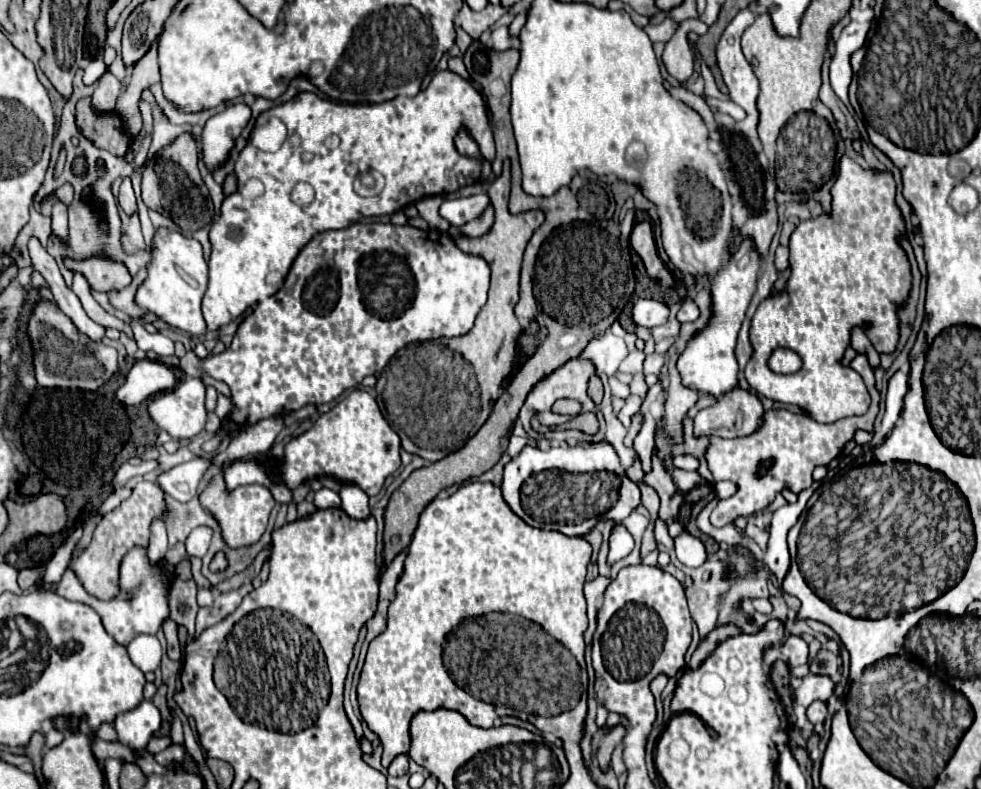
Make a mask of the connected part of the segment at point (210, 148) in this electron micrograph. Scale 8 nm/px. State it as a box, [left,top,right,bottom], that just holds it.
[201,103,251,169]

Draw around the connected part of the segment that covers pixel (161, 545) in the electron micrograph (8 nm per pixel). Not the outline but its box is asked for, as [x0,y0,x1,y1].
[147,521,167,563]

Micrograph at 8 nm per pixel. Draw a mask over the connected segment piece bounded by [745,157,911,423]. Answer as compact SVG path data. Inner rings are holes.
M841 157L839 175L835 185L831 187L831 195L833 211L829 215L823 213L817 219L801 221L793 231L789 241L791 277L781 293L767 297L759 305L751 321L751 345L755 353L745 367L745 377L757 395L797 405L819 423L833 423L843 417L863 415L869 409L871 399L861 375L841 365L841 357L849 345L849 329L853 325L869 325L865 333L871 339L873 347L879 353L893 353L899 339L897 305L905 301L911 287L909 261L905 257L905 251L897 243L897 235L905 235L905 225L901 211L895 205L895 181L891 173L879 173L873 169L865 171L853 159ZM777 347L795 351L803 359L803 367L793 375L773 373L767 367L767 359Z

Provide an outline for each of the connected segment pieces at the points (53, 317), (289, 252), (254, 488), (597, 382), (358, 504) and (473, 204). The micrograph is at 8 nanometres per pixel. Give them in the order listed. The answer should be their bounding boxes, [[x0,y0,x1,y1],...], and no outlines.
[[29,301,117,391],[203,71,495,331],[201,475,275,547],[587,375,603,405],[341,483,369,519],[439,191,489,225]]

